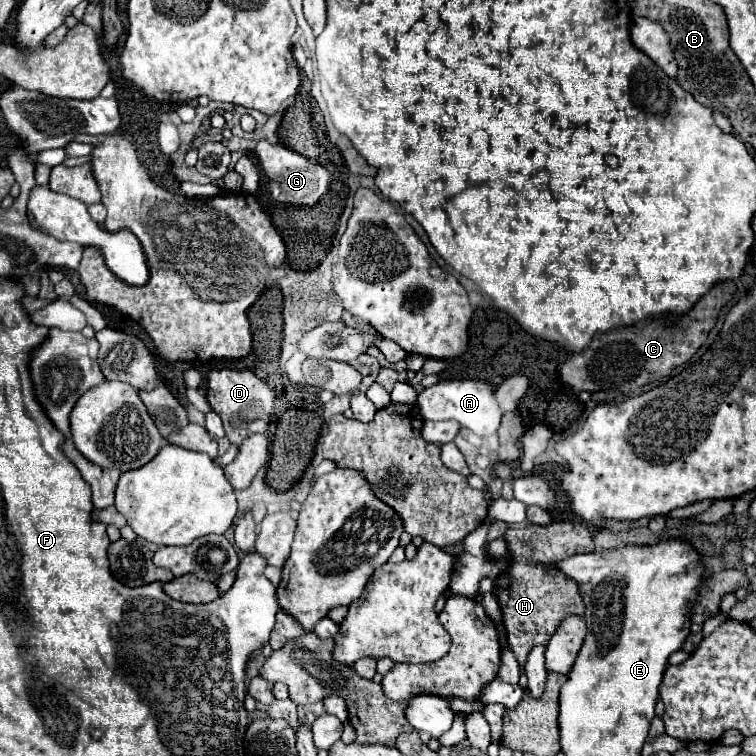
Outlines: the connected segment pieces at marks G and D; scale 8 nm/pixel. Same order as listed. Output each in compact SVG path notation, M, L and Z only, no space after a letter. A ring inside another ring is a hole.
M259 141L255 153L259 157L261 169L265 171L267 179L269 179L271 197L279 203L313 207L321 199L321 195L329 189L329 173L325 167L307 161L305 157L301 157L299 153L295 153L283 145L271 145L269 141Z
M247 369L211 371L209 381L207 381L207 399L209 399L209 405L213 407L213 411L223 419L227 439L237 447L243 443L243 439L247 435L265 433L270 425L269 415L273 411L273 393L261 379L257 379Z

